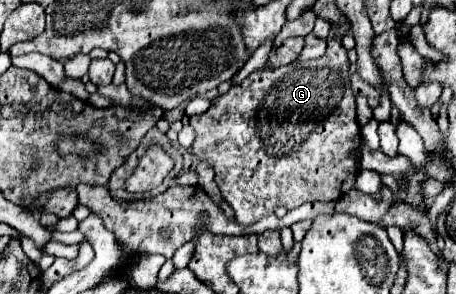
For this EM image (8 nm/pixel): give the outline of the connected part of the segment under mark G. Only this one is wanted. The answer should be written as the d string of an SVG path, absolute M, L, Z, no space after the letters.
M335 28L327 36L327 52L317 60L293 62L273 70L257 70L243 84L231 86L223 96L217 96L211 108L201 116L191 116L191 126L197 132L193 152L199 160L211 164L215 180L227 204L235 210L235 218L243 228L273 214L279 206L295 208L315 200L339 200L355 188L359 174L359 136L361 128L355 114L355 94L349 82L349 58Z

